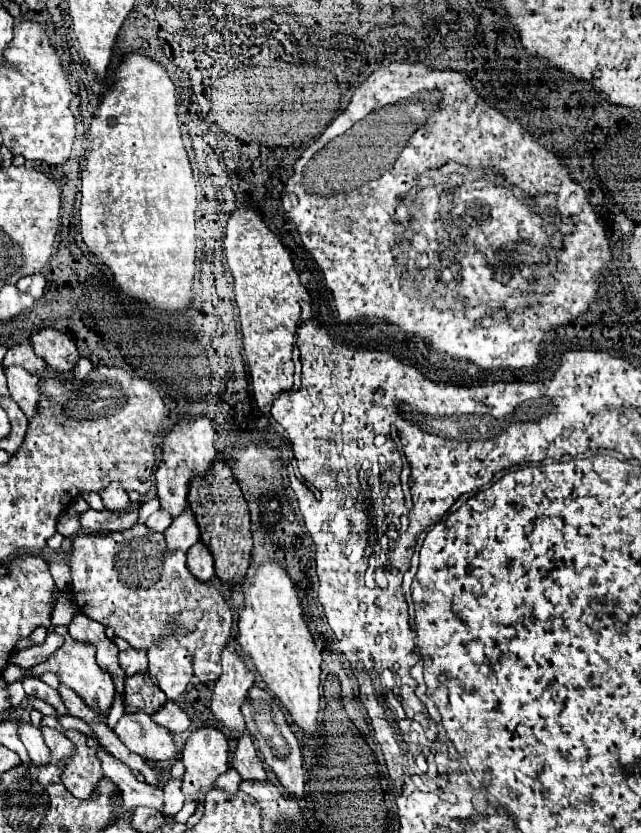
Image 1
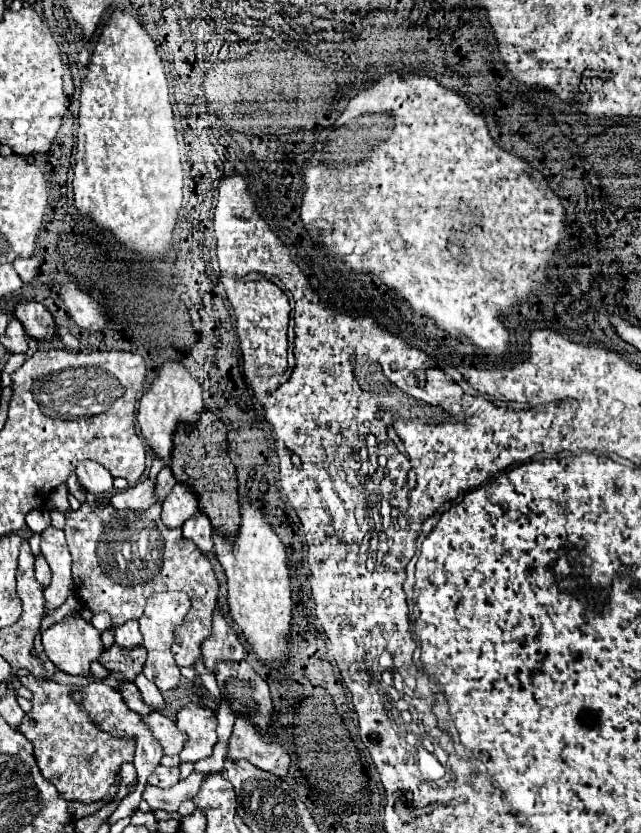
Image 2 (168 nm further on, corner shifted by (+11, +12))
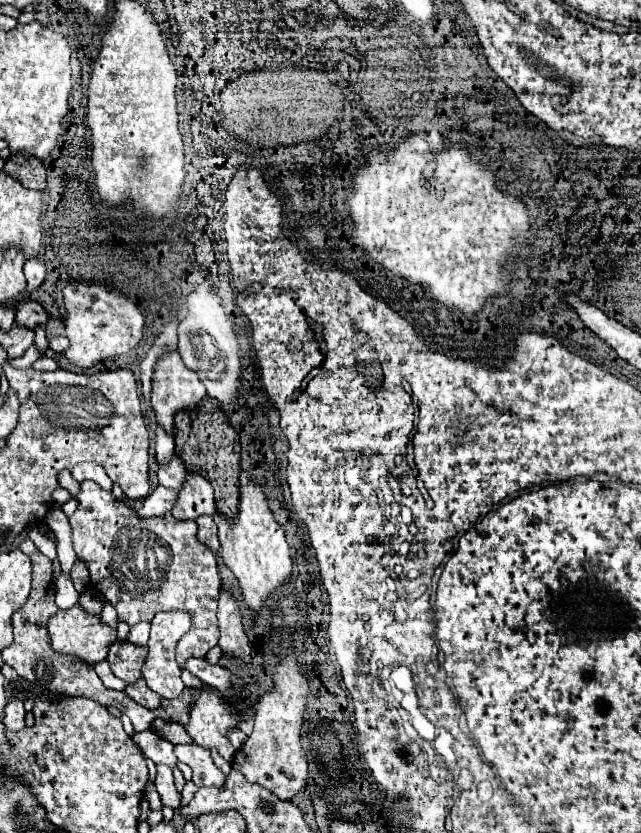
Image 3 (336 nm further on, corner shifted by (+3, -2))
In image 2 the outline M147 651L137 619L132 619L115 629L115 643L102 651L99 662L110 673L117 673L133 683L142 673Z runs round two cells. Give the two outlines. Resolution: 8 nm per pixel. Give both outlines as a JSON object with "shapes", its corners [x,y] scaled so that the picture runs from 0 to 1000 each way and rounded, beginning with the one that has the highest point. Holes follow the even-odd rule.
{"shapes":[[[[206,743],[179,755],[179,772],[190,776],[190,779],[223,773],[223,765],[214,743]]],[[[178,772],[159,782],[154,795],[172,808],[189,809],[201,815],[201,820],[207,820],[212,812],[222,808],[228,790],[229,782],[223,773],[204,776],[201,779],[190,779],[190,776]]]]}

